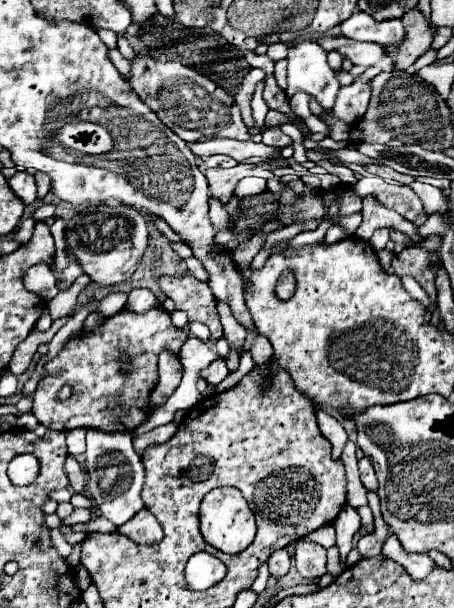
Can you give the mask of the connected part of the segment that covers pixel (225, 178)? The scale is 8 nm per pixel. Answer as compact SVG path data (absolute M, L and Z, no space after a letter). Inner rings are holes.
M271 159L271 161L261 161L261 163L239 163L231 169L207 169L205 177L209 181L209 189L211 189L211 197L219 199L219 201L227 201L233 191L235 185L245 179L245 177L263 177L263 179L273 179L273 171L275 169L285 169L291 167L287 159Z

